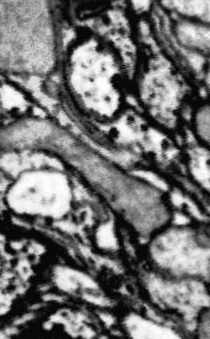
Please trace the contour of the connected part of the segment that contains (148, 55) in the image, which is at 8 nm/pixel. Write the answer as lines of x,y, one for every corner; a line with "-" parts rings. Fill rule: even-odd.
142,17
142,21
138,21
138,39
142,41
142,71
138,81
136,81
136,95
140,99
140,103
144,105
146,109
146,115
148,119
156,121
160,127
164,127
164,131
180,131
180,109
182,109
182,103
188,95
194,93
194,87
188,83
188,79
182,75
182,73
176,73
174,71
174,65
172,61
164,55
164,51
160,49
160,43
156,41
156,37
152,35
152,29
150,29
150,23
146,21
146,17

